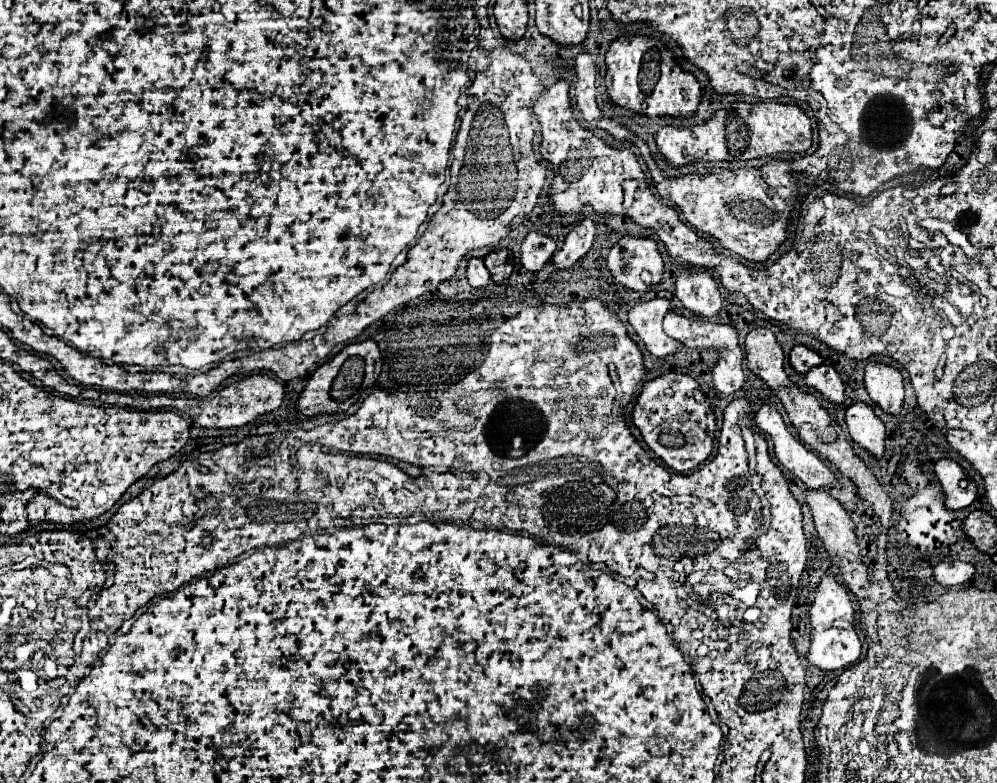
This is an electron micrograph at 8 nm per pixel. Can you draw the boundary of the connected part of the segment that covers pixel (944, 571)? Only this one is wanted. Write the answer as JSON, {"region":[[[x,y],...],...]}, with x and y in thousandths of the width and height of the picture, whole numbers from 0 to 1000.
{"region":[[[942,718],[938,725],[936,725],[936,736],[942,746],[950,748],[950,751],[958,751],[958,748],[964,748],[968,746],[974,736],[978,733],[978,723],[972,720],[972,718]]]}

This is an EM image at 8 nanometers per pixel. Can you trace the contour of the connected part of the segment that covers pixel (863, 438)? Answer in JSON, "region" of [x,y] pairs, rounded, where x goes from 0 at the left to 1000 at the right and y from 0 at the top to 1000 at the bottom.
{"region":[[[856,513],[848,526],[848,539],[854,554],[854,562],[870,572],[874,580],[884,585],[886,562],[888,562],[888,542],[880,534],[874,519],[868,513]]]}

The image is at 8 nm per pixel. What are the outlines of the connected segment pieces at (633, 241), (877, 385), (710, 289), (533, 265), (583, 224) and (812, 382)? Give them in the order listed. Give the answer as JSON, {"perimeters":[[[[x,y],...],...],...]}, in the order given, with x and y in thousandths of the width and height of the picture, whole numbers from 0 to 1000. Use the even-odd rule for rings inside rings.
{"perimeters":[[[[625,301],[609,327],[609,342],[621,363],[637,373],[653,370],[663,360],[665,330],[651,301]]],[[[872,462],[868,467],[868,496],[874,511],[892,529],[902,529],[906,519],[906,483],[904,475],[886,462]]],[[[687,342],[677,350],[677,378],[683,388],[703,404],[715,404],[723,396],[725,383],[719,360],[705,345]]],[[[535,294],[527,301],[523,312],[523,340],[533,347],[539,347],[555,327],[555,322],[557,322],[557,307],[553,307],[553,301],[549,299]]],[[[585,273],[569,299],[565,317],[555,327],[557,342],[561,345],[573,342],[581,330],[585,330],[595,312],[595,301],[597,301],[597,286],[591,276]]],[[[823,465],[823,467],[817,467],[813,470],[809,478],[807,478],[807,488],[809,493],[817,496],[819,501],[823,501],[827,508],[831,508],[834,513],[840,513],[844,516],[846,513],[846,485],[844,485],[844,478],[831,467],[831,465]]]]}

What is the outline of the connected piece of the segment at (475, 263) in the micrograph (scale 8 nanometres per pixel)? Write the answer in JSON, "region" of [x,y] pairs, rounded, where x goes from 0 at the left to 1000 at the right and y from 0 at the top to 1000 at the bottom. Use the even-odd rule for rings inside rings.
{"region":[[[472,330],[468,335],[468,358],[474,368],[482,368],[482,365],[490,363],[492,352],[490,352],[490,345],[486,342],[482,330]]]}

